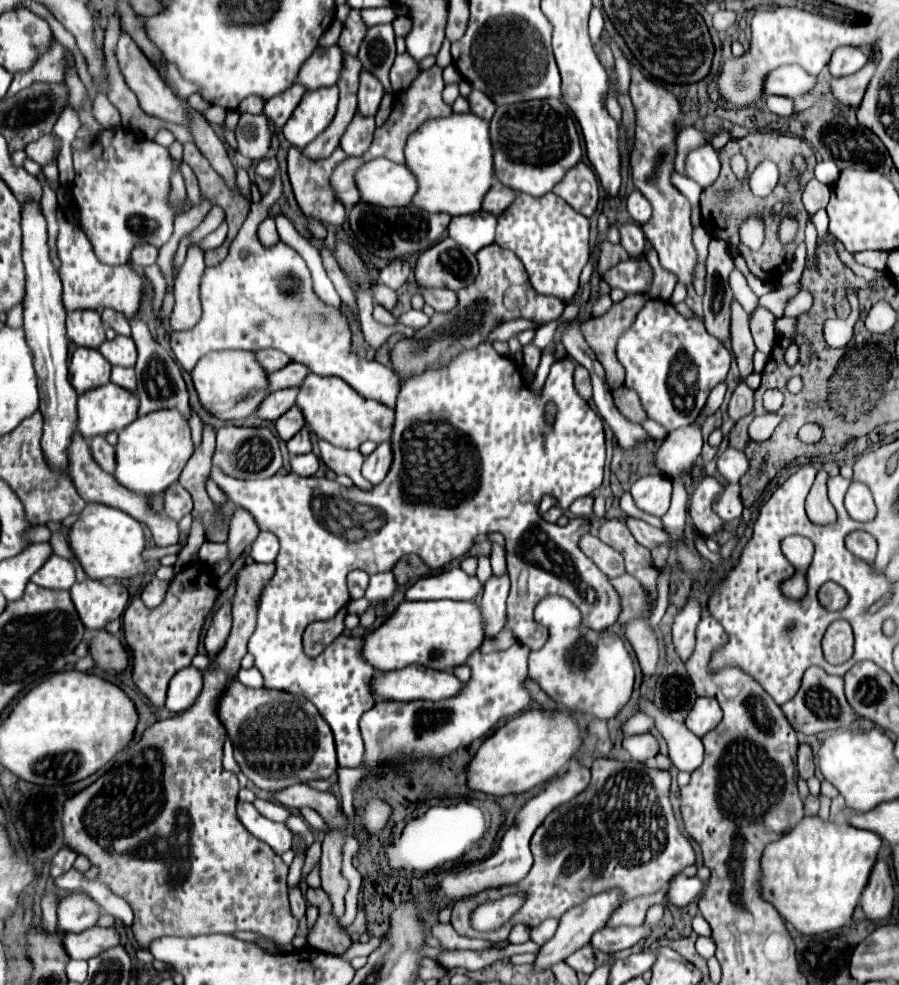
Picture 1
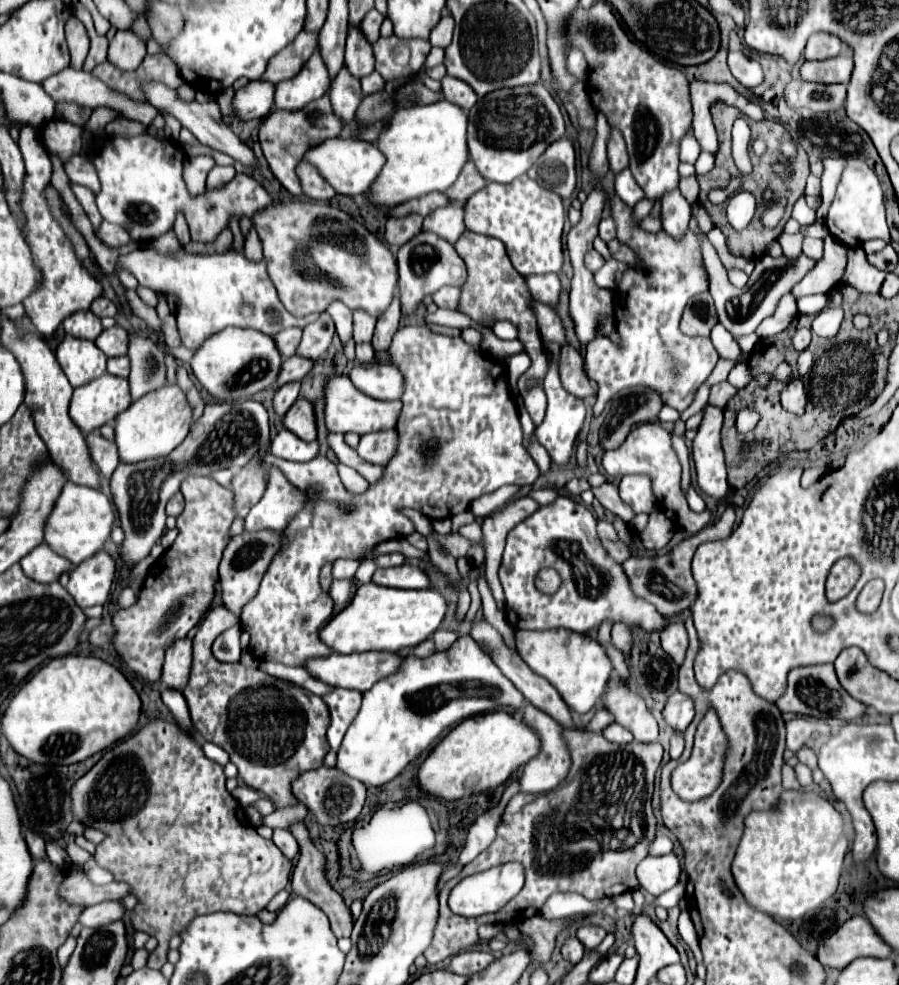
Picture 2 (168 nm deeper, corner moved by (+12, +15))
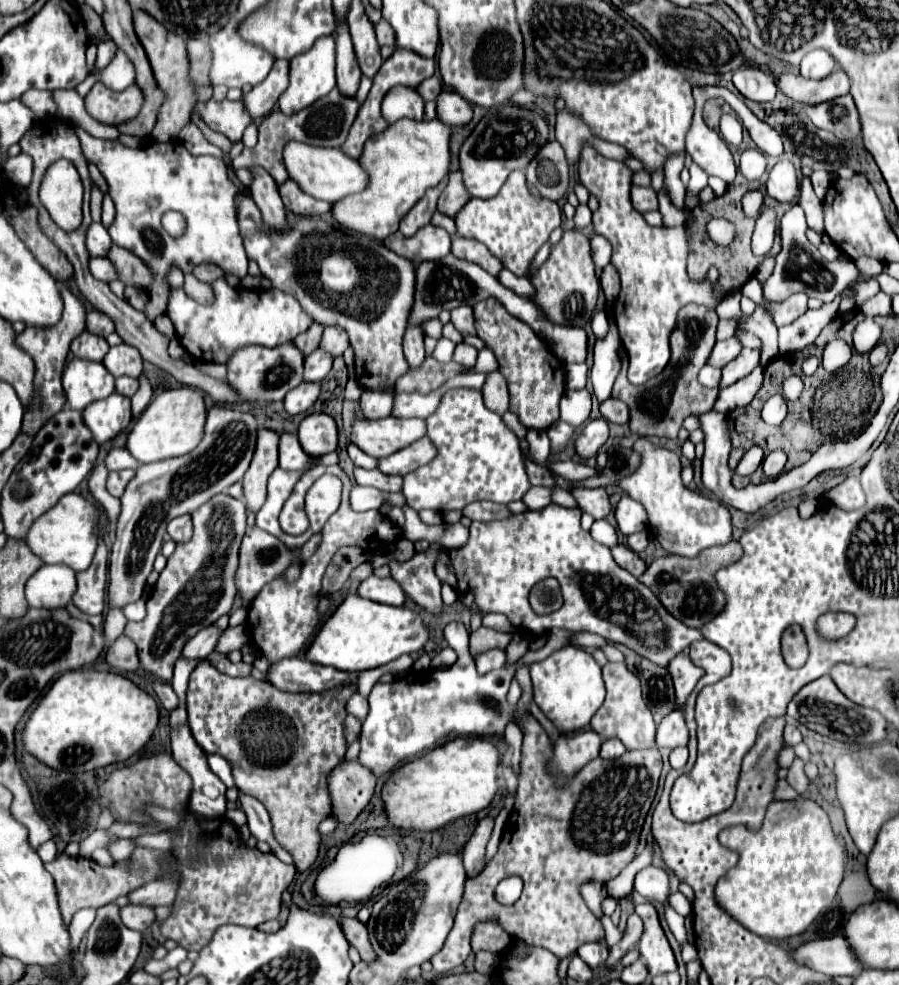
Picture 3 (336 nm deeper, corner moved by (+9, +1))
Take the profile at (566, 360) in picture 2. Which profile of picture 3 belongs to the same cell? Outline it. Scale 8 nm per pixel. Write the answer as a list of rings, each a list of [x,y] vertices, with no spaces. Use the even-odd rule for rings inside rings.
[[[613,397],[600,403],[599,410],[602,416],[611,423],[627,423],[629,421],[629,409],[623,401]]]

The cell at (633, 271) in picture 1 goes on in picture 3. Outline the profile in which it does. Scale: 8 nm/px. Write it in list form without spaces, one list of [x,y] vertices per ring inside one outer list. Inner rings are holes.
[[[577,229],[565,231],[561,241],[551,249],[549,259],[531,279],[531,283],[537,289],[535,303],[549,315],[551,321],[571,327],[583,327],[591,319],[599,295],[599,277],[593,267],[589,239]]]

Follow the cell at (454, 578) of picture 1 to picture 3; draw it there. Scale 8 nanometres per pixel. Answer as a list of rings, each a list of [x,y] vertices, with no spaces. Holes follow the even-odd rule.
[[[371,575],[359,585],[357,595],[377,601],[377,603],[385,603],[385,605],[403,605],[407,599],[405,591],[401,591],[401,585],[395,579],[391,577],[379,579],[375,575]]]

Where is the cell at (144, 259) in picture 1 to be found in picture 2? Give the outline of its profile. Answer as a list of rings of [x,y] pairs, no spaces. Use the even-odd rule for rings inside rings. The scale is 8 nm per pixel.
[[[102,221],[96,235],[100,237],[102,243],[106,243],[108,247],[122,247],[126,243],[130,243],[130,235],[126,233],[126,229],[118,227],[118,225],[112,225],[108,221]]]

